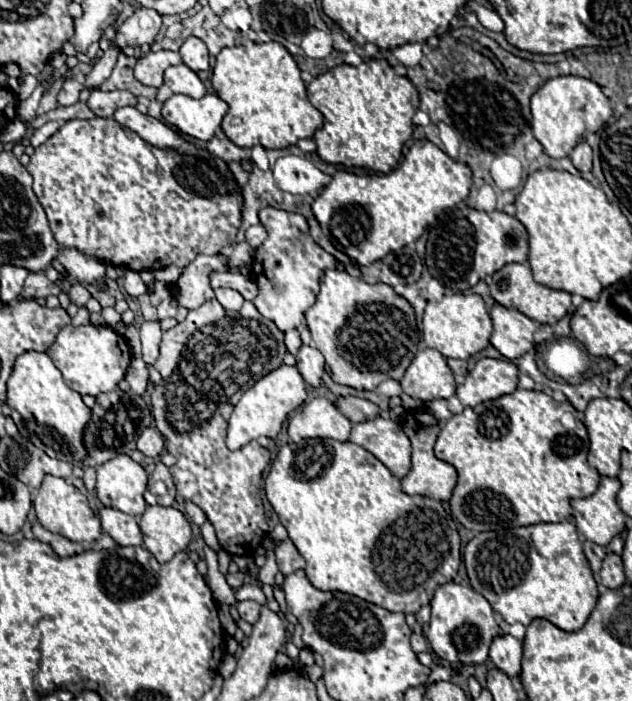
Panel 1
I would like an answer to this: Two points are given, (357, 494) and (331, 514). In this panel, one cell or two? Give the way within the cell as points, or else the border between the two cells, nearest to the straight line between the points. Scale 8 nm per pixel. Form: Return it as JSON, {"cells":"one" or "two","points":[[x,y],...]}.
{"cells":"one","points":[[345,510]]}

